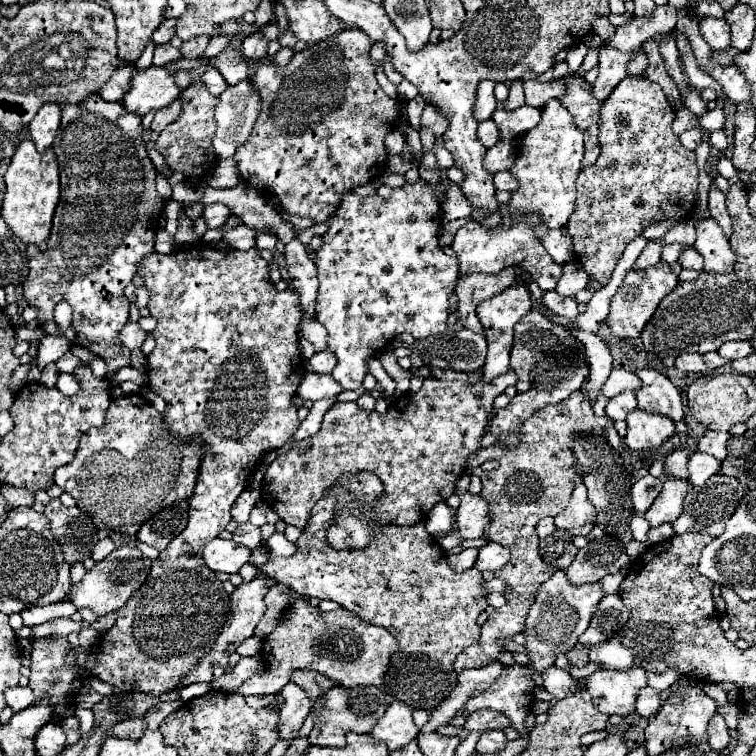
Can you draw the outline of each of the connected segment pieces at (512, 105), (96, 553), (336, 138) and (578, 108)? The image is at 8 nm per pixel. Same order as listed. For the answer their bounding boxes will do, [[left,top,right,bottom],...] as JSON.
[[504,79,524,111],[92,537,116,563],[234,29,398,223],[558,75,602,167]]

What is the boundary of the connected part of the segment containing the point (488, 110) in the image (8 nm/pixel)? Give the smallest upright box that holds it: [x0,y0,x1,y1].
[474,81,496,121]

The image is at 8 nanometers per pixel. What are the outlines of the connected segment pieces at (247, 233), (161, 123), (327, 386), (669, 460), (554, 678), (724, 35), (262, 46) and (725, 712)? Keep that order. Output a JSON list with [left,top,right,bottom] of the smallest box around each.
[[224,225,258,251],[152,99,182,133],[298,373,342,401],[664,451,688,479],[544,667,578,699],[700,17,730,49],[242,31,268,61],[718,701,738,729]]

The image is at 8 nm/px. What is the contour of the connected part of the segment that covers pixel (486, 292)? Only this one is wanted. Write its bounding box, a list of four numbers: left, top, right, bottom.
[454,267,516,335]

